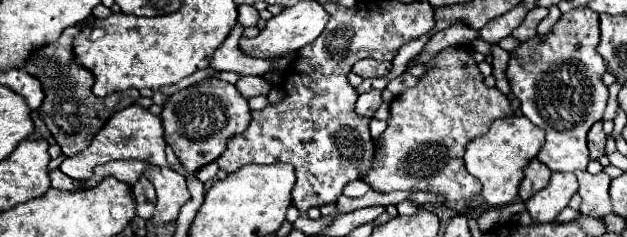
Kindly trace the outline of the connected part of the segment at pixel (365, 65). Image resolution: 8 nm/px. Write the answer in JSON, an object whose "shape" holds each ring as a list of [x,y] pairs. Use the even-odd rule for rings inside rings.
{"shape":[[[362,59],[358,61],[352,71],[360,77],[386,77],[392,69],[392,63],[390,61],[376,61],[376,59]]]}

